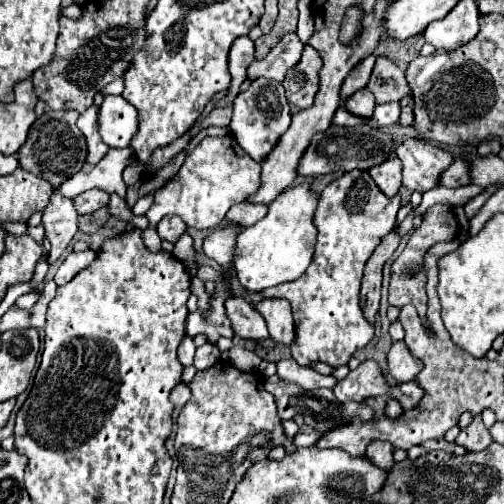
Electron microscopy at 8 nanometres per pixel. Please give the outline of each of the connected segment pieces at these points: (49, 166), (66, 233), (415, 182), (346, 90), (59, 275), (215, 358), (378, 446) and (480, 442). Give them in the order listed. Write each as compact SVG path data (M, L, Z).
M46 111L42 117L38 117L30 129L28 141L18 151L20 167L50 181L54 189L58 189L68 177L78 173L86 161L86 139L76 127L76 119L76 111Z
M58 191L52 193L50 203L42 211L42 223L46 227L46 237L50 239L48 263L52 265L62 251L70 245L74 233L78 231L78 213L70 197L62 197Z
M408 139L398 145L396 157L402 161L402 185L420 193L434 189L440 181L440 175L454 161L448 151L426 145L418 139Z
M374 55L366 57L364 61L360 61L360 63L354 67L354 71L348 75L348 79L344 79L342 89L340 89L340 103L342 103L342 105L346 103L346 99L348 99L352 93L356 93L358 89L366 87L368 79L370 79L370 73L372 73L372 67L374 67L374 61L376 61Z
M84 251L84 253L70 253L59 267L54 276L54 281L58 286L65 285L71 281L84 267L88 267L96 259L96 251Z
M206 343L196 349L193 365L198 371L208 369L218 363L221 359L221 352L210 343Z
M372 441L366 449L366 457L370 457L384 471L390 471L390 467L394 465L394 449L396 447L388 441Z
M476 415L474 421L466 429L460 431L460 435L456 437L454 443L462 445L466 451L484 451L492 443L492 437L490 437L488 429L484 427L482 417Z

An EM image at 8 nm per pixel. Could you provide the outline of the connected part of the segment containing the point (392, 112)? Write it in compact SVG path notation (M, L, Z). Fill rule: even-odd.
M382 103L374 109L374 125L376 127L388 127L398 123L400 117L400 105L398 103Z

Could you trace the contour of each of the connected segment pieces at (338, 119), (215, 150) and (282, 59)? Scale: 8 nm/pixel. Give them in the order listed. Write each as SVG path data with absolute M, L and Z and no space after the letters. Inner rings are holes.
M340 107L332 119L332 125L340 125L340 127L354 127L356 123L370 123L366 119L358 119L356 115L352 115L350 111L346 111L344 107Z
M204 137L194 151L188 153L178 175L154 193L154 203L148 209L148 227L142 231L142 241L148 251L160 251L160 239L154 237L154 227L166 215L177 215L188 227L206 230L218 227L234 203L242 203L256 187L260 187L260 163L248 159L244 153L236 153L236 139L226 137Z
M296 33L284 35L284 39L262 61L254 61L248 67L248 77L250 79L266 77L266 79L282 81L286 77L286 71L300 61L302 51L304 51L304 43L298 39Z

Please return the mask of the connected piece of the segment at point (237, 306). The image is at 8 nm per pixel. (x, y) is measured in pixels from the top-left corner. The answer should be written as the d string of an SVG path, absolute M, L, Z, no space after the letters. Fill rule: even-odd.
M230 297L226 303L226 315L232 321L232 329L242 339L268 339L268 329L262 315L244 299Z

